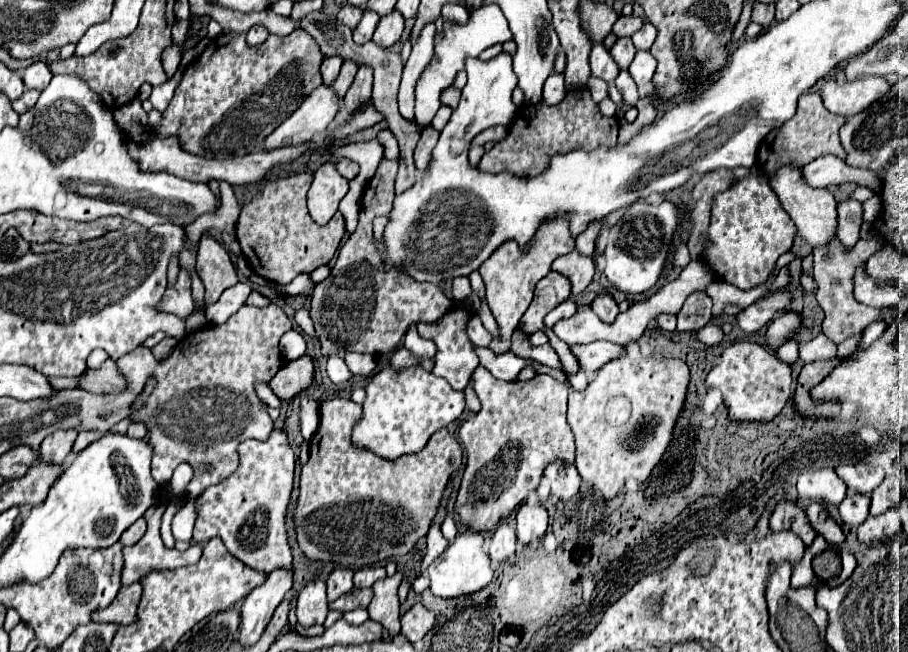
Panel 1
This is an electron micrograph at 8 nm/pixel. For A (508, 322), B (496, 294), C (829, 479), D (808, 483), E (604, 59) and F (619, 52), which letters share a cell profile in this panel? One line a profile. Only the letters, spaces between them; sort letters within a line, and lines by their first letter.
A B
C D
E
F

